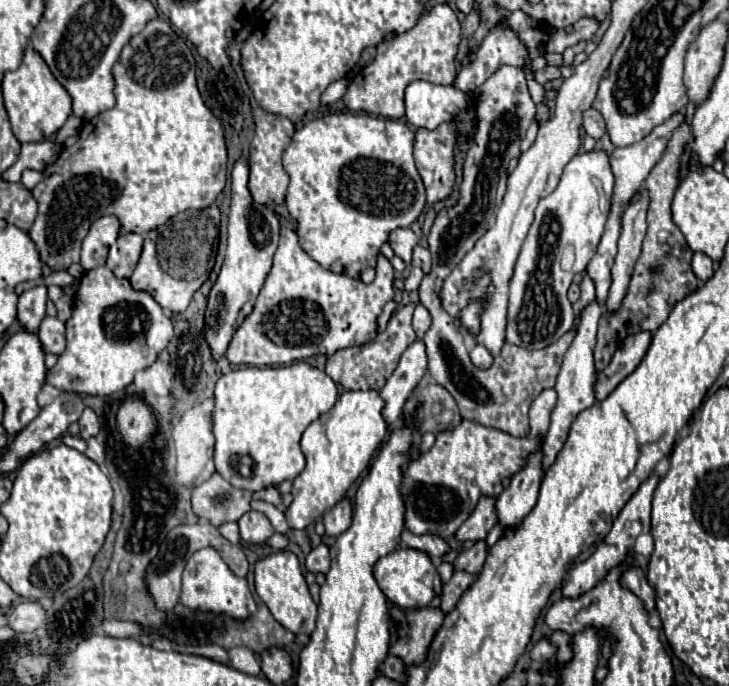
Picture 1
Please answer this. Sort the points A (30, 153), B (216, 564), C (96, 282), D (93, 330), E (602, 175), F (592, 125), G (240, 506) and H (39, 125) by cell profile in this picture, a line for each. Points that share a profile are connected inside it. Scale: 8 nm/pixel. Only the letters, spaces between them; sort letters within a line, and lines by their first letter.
A
B
C D
E
F
G
H

